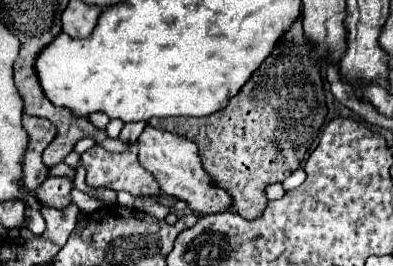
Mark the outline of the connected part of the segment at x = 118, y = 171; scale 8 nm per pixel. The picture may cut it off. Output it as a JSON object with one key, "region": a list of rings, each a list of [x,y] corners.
{"region":[[[93,146],[83,156],[89,186],[107,186],[115,192],[125,190],[133,196],[159,194],[159,184],[155,178],[137,162],[135,146],[131,150],[115,154],[107,152],[103,146]]]}

